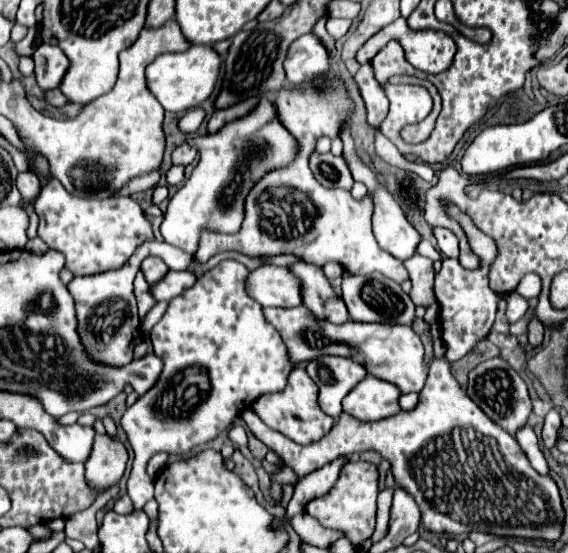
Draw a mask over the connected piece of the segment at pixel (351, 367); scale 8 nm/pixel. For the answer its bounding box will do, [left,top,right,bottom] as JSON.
[306,355,366,417]

